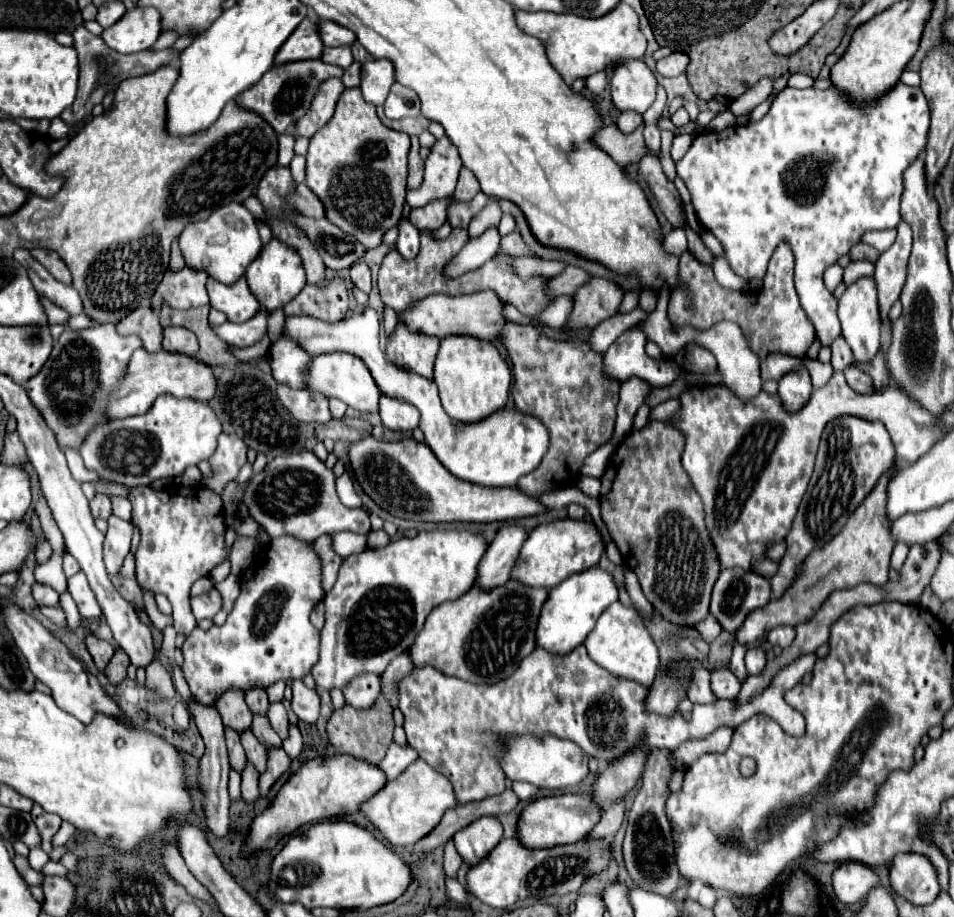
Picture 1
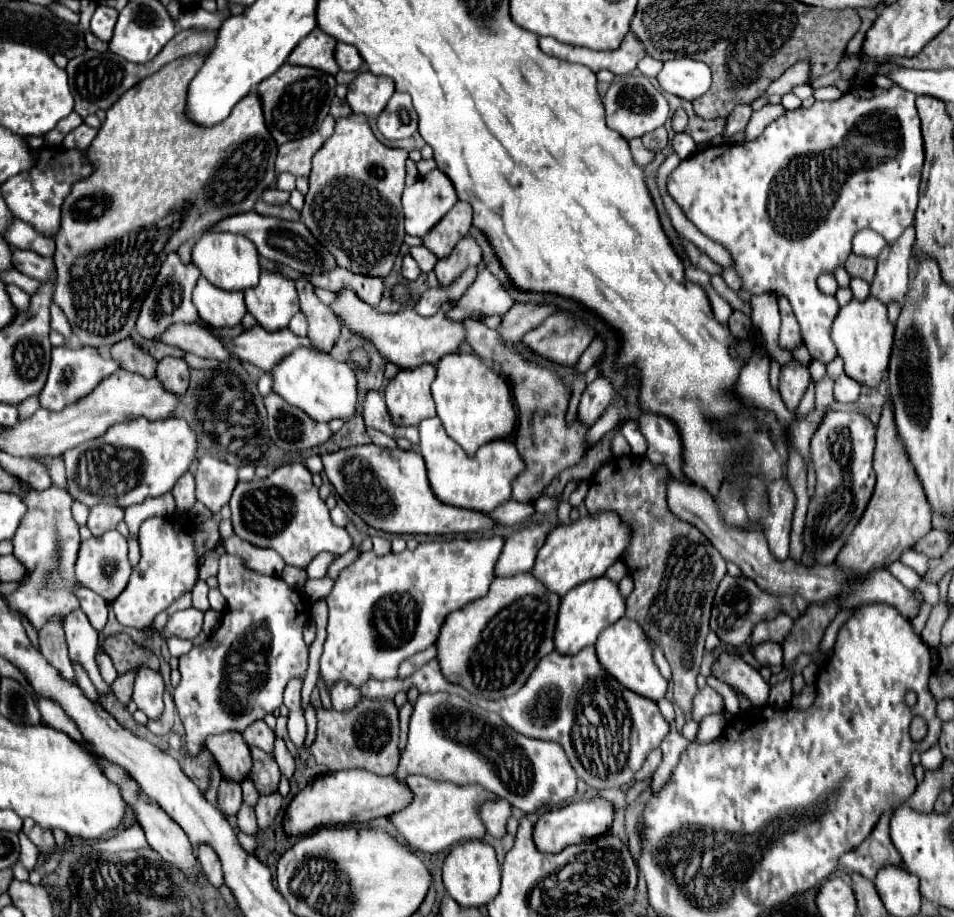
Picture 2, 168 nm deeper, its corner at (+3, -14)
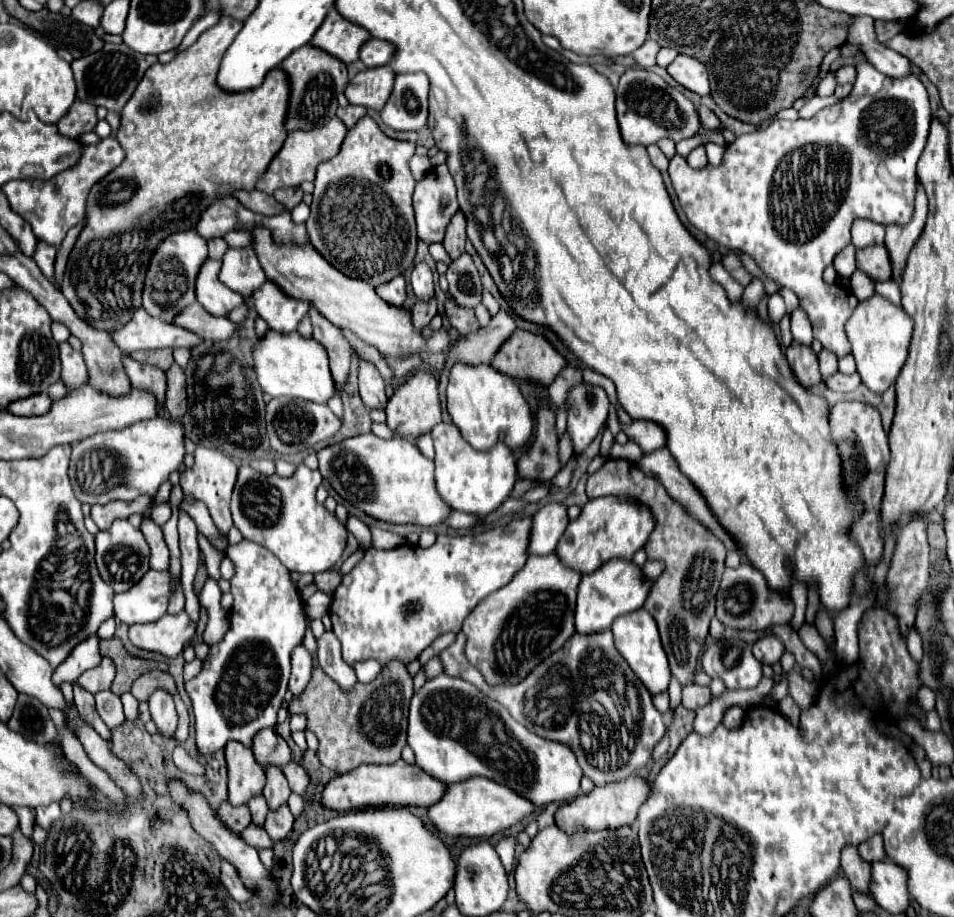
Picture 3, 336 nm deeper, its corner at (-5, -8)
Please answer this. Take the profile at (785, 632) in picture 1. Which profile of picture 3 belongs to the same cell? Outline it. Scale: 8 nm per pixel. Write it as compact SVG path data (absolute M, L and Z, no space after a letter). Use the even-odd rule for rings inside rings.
M767 634L767 636L759 638L753 644L753 654L763 664L775 664L775 662L779 662L781 656L783 656L783 652L785 652L783 642L777 636L773 636L773 634Z

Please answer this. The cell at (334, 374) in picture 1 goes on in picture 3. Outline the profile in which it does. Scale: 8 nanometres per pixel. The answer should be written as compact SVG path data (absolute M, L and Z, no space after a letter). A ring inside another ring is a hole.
M267 330L261 342L253 350L255 358L255 374L261 390L271 398L287 396L301 398L317 404L327 404L333 396L337 396L337 386L329 370L329 358L325 348L315 338L303 338L299 332L273 332Z

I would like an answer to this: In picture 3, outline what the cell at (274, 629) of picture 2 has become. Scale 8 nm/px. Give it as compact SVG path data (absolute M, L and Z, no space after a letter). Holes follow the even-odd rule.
M241 540L227 548L227 558L235 566L231 594L235 598L229 630L221 642L209 646L201 672L185 682L193 702L195 744L199 756L223 750L229 740L251 746L253 736L277 724L277 710L287 692L291 674L291 652L303 642L307 616L299 590L289 578L289 570L263 546Z

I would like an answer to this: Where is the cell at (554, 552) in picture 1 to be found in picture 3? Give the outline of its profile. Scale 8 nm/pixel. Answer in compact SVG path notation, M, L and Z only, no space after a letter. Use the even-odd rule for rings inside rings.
M603 496L597 500L589 500L581 508L579 518L569 522L555 548L555 554L559 556L563 566L579 572L581 576L591 574L613 558L631 560L633 554L645 546L653 526L655 522L647 506L621 496Z

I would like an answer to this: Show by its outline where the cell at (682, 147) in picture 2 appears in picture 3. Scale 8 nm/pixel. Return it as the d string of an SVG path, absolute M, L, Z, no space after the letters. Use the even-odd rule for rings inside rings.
M697 146L695 150L691 150L691 154L687 156L687 162L689 166L695 166L695 168L701 168L707 164L707 156L705 156L705 146Z

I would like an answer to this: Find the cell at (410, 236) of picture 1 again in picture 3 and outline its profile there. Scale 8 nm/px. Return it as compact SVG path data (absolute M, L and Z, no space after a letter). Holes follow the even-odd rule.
M419 262L419 264L413 266L409 282L411 282L413 292L419 300L433 298L433 272L425 262Z

